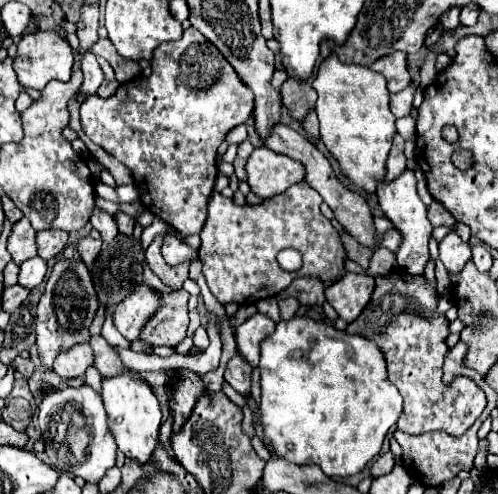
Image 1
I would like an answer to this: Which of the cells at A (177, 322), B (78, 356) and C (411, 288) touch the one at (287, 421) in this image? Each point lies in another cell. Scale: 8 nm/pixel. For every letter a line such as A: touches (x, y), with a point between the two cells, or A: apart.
A: apart
B: apart
C: touches (386, 366)

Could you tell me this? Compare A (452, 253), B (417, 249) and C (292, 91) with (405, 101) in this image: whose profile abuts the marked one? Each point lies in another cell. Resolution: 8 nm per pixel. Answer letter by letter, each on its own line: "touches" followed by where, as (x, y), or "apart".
A: apart
B: apart
C: apart

